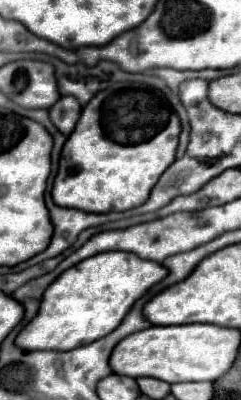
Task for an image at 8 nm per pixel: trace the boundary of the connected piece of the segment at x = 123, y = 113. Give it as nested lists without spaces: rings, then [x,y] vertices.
[[[115,84],[109,86],[107,90],[97,92],[95,98],[87,106],[83,106],[83,114],[63,146],[59,172],[55,176],[55,184],[51,190],[55,204],[95,214],[113,210],[123,212],[143,204],[149,198],[159,176],[173,164],[179,144],[179,134],[181,134],[181,120],[177,112],[167,106],[167,100],[161,90],[151,90],[151,88],[139,90],[127,84]]]

